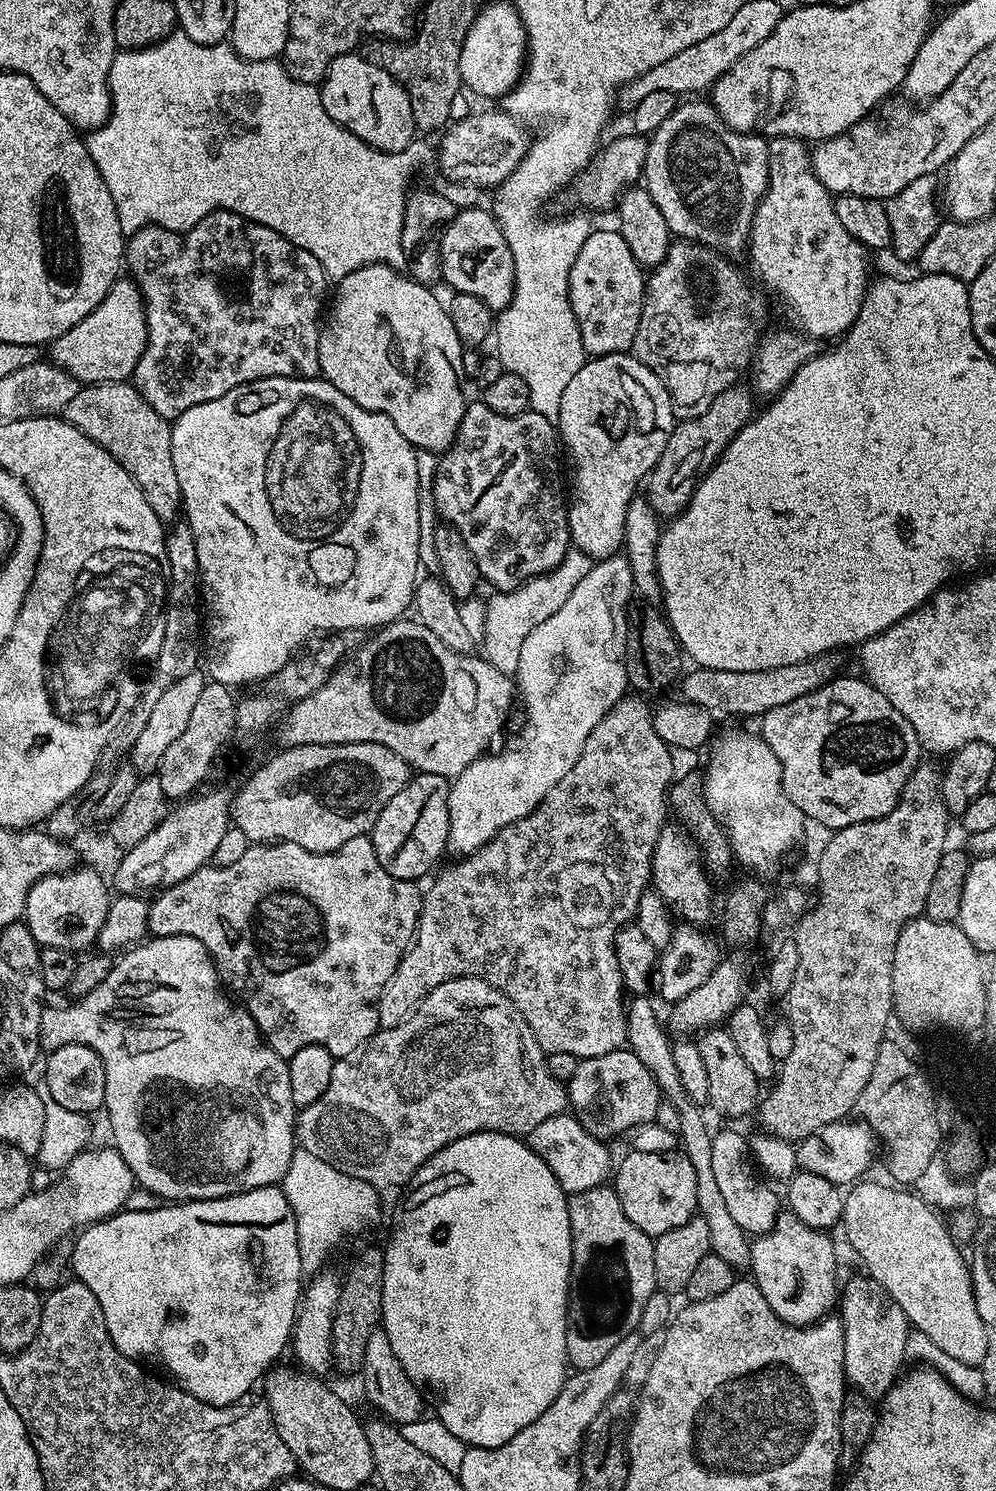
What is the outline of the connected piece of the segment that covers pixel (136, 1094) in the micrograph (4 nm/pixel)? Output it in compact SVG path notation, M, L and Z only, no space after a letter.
M152 936L143 942L129 947L123 953L125 955L121 960L117 959L113 963L112 969L106 976L106 980L98 985L96 989L90 990L84 996L79 997L69 1008L52 1008L45 1007L44 1017L40 1023L40 1047L45 1053L53 1052L63 1046L63 1044L85 1044L90 1046L102 1058L102 1062L106 1066L106 1098L104 1099L104 1112L108 1114L108 1124L112 1127L112 1140L116 1152L122 1154L122 1158L126 1162L126 1166L130 1166L130 1170L134 1174L136 1184L146 1189L147 1192L158 1194L161 1201L164 1202L187 1202L190 1200L217 1200L223 1196L233 1196L239 1192L249 1192L255 1188L271 1188L279 1185L283 1181L286 1170L292 1161L292 1153L296 1151L298 1145L296 1142L296 1117L298 1109L294 1098L290 1094L290 1070L288 1069L288 1061L283 1060L269 1044L265 1044L263 1036L260 1035L260 1028L254 1022L254 1018L242 1006L237 1006L230 999L229 993L225 991L220 982L220 976L216 972L216 964L212 961L212 956L206 950L206 946L202 946L202 942L198 942L198 938L190 938L189 936Z

